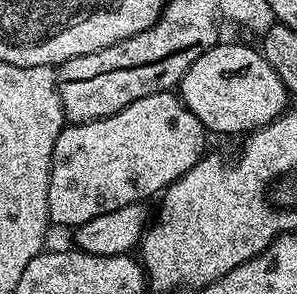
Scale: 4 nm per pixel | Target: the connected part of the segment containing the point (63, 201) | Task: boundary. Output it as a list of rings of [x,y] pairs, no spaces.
[[[167,90],[134,100],[134,104],[130,104],[125,110],[105,118],[65,125],[52,153],[52,183],[48,189],[49,219],[57,227],[75,228],[124,205],[143,203],[151,194],[159,195],[173,182],[177,182],[187,170],[194,168],[199,158],[204,157],[204,145],[208,138],[210,139],[209,131],[205,130],[198,116],[190,112],[179,93]]]

